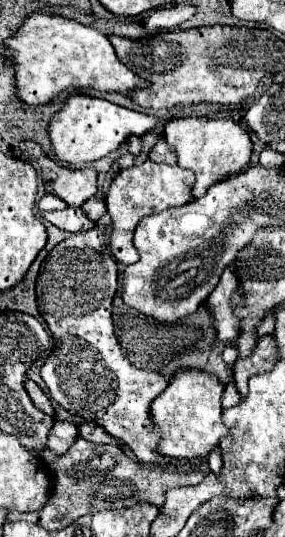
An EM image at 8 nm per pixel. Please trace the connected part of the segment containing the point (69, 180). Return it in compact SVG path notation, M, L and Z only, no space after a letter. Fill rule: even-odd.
M22 142L20 150L24 158L38 162L48 194L60 196L70 206L82 206L88 198L96 194L96 170L92 168L72 170L60 166L36 142Z

